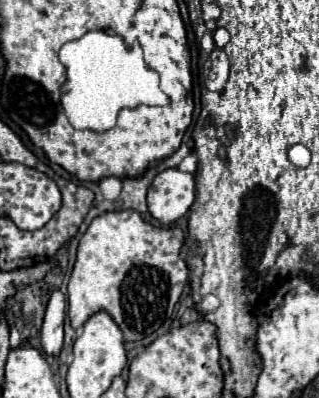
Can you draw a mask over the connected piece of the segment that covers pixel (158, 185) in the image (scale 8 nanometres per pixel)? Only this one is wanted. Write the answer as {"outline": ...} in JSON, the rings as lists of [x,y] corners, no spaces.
{"outline":[[[175,167],[161,171],[147,191],[149,213],[163,225],[171,225],[179,217],[183,217],[193,201],[195,177]]]}

